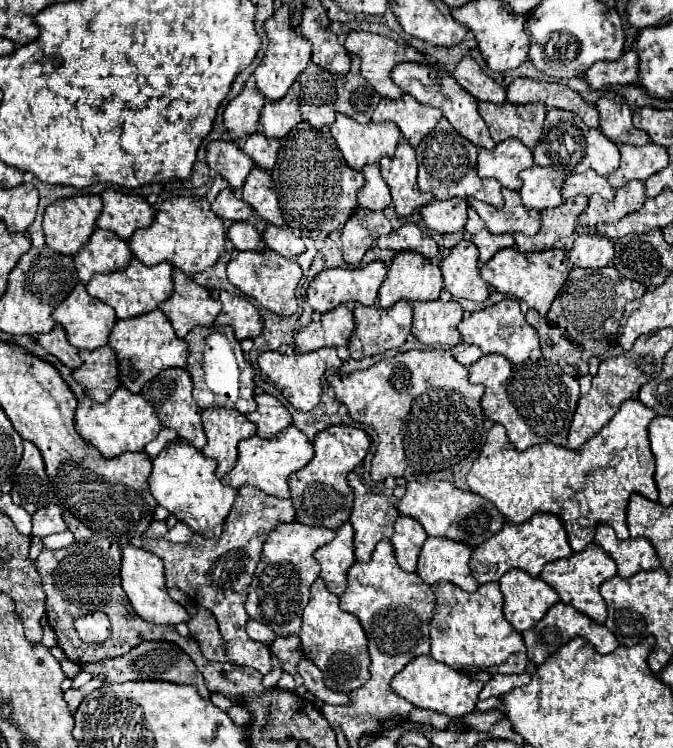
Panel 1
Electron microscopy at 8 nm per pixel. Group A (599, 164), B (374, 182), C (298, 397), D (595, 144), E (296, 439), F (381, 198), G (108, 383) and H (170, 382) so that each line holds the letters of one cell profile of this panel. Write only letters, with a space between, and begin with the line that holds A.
A D
B F
C
E
G
H

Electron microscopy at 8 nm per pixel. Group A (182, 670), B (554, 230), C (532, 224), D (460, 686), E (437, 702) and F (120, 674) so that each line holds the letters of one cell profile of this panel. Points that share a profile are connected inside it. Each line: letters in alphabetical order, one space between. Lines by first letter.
A F
B
C
D E

